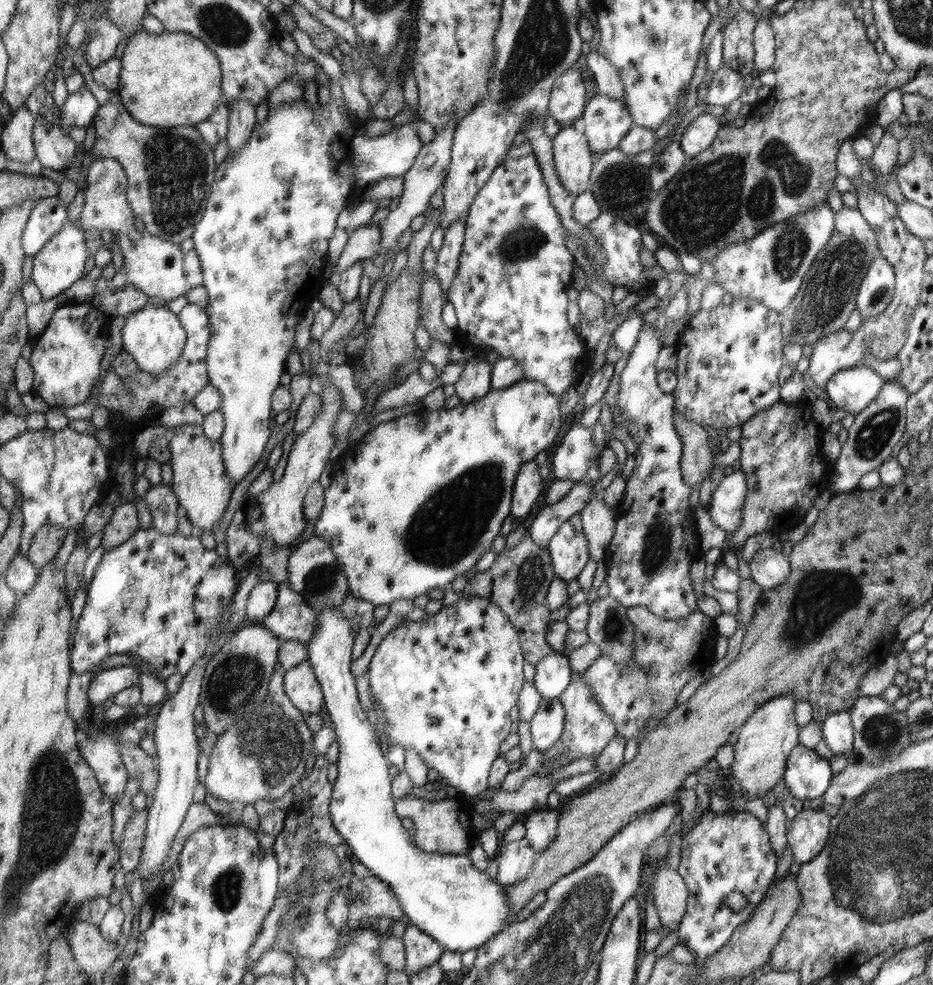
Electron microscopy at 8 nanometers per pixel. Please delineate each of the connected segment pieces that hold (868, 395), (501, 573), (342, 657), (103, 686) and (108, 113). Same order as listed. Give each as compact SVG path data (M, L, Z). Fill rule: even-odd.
M866 365L840 369L824 386L832 407L844 408L856 416L878 396L884 384L876 371Z
M527 532L514 548L502 550L489 570L480 571L468 580L461 595L483 597L503 609L519 631L526 662L535 668L540 660L555 652L546 641L551 610L545 605L547 591L554 578L555 572L549 551L536 545L530 537L530 532Z
M327 606L319 614L319 624L315 636L306 644L308 663L315 670L321 688L324 691L324 700L327 703L328 714L334 725L336 742L339 744L339 757L335 762L338 768L336 781L333 784L333 794L329 806L329 815L337 828L338 834L349 844L357 861L368 867L371 874L387 882L392 892L399 898L412 925L416 925L428 936L434 937L446 950L463 953L472 948L480 948L484 943L495 938L513 922L513 910L505 895L506 890L496 879L492 879L485 872L478 870L468 855L462 854L428 854L415 845L408 829L402 826L401 818L396 814L394 799L392 799L392 786L390 786L390 772L388 760L380 750L380 742L374 734L372 724L362 710L354 676L350 674L352 662L352 646L354 636L350 630L348 619L343 617L339 606Z
M123 663L120 667L96 673L87 690L87 697L93 709L98 708L105 700L112 698L126 687L139 684L139 672L142 671L142 668L136 669L132 664Z
M114 92L109 100L98 108L96 117L92 120L97 140L92 148L85 152L82 158L82 175L86 178L89 164L101 159L113 159L123 166L127 177L127 199L133 216L144 222L145 231L152 236L159 236L174 244L190 238L198 226L204 211L207 210L207 200L211 196L211 188L215 181L216 164L212 146L201 135L196 127L156 128L144 126L128 113L120 102L120 97Z

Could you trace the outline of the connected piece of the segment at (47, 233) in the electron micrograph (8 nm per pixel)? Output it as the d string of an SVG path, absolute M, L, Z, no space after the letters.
M58 195L41 199L31 210L22 235L25 256L39 254L55 234L67 226L66 206L60 204Z

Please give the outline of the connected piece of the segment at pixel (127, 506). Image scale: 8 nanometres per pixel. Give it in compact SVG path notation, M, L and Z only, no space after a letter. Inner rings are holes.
M123 501L114 509L112 518L102 530L102 548L104 551L110 551L126 540L130 540L138 530L140 530L140 523L138 523L138 510L135 503Z

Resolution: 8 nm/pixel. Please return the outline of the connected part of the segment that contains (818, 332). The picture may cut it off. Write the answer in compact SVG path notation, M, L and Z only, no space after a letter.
M842 207L835 212L835 229L831 239L825 247L816 255L811 269L804 277L800 290L796 293L793 301L780 312L780 324L783 334L783 344L786 341L798 344L800 349L805 344L813 344L819 338L828 334L836 333L845 328L850 313L855 309L855 296L864 275L869 271L873 260L881 255L880 247L877 243L877 236L869 222L857 207Z

